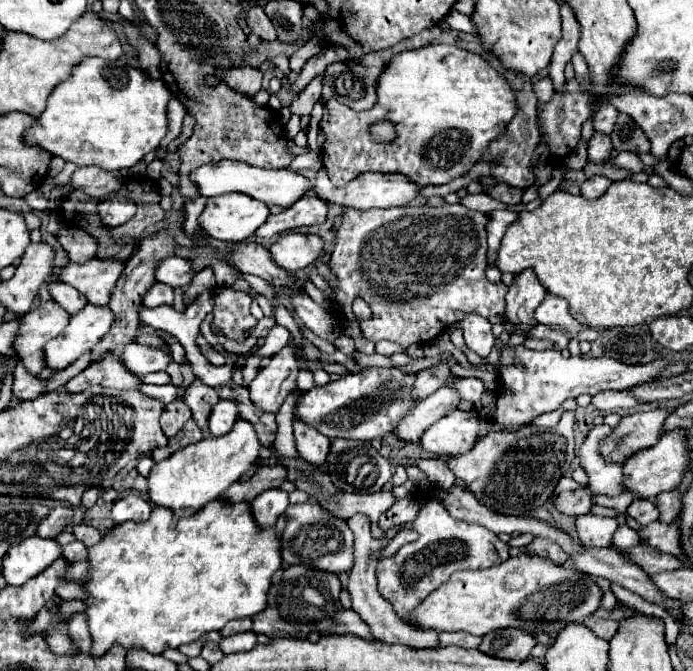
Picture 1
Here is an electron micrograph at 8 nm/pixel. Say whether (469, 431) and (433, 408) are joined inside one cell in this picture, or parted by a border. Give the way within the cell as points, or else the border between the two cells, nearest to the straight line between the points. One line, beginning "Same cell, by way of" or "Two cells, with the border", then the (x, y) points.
Two cells, with the border (420, 442), (423, 433), (433, 423), (442, 419), (445, 415), (450, 415), (453, 411), (458, 410)

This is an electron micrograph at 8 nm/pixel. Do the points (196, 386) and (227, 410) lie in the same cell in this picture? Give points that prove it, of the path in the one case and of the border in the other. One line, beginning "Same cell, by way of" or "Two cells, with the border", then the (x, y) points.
Two cells, with the border (207, 435), (207, 421), (209, 415), (211, 414), (213, 407), (219, 402), (220, 399)

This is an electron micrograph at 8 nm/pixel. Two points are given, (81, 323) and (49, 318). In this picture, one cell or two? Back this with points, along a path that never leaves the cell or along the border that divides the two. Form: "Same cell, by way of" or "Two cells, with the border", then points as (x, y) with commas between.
Two cells, with the border (46, 366), (44, 360), (45, 345), (51, 339), (59, 336), (60, 332), (64, 331), (68, 320), (71, 320), (72, 316)

